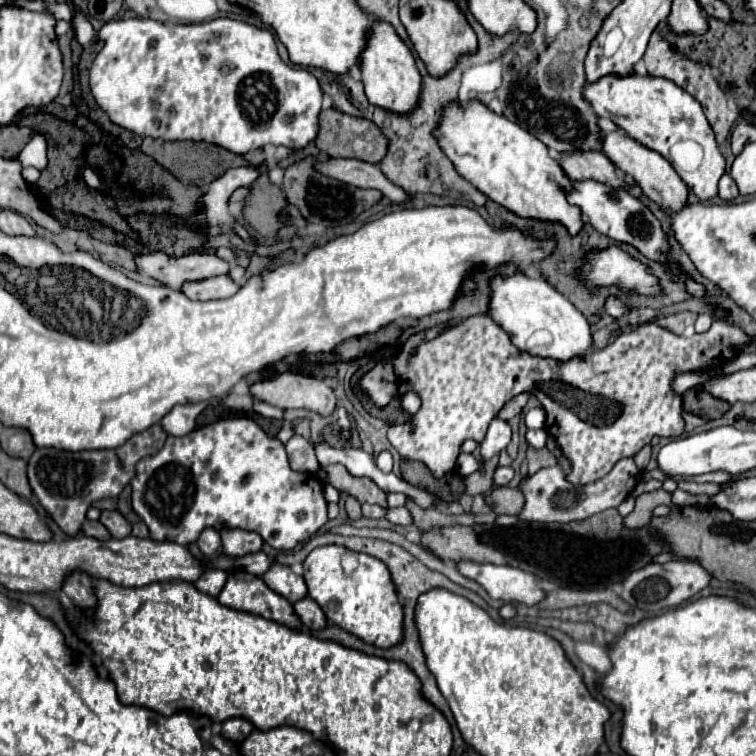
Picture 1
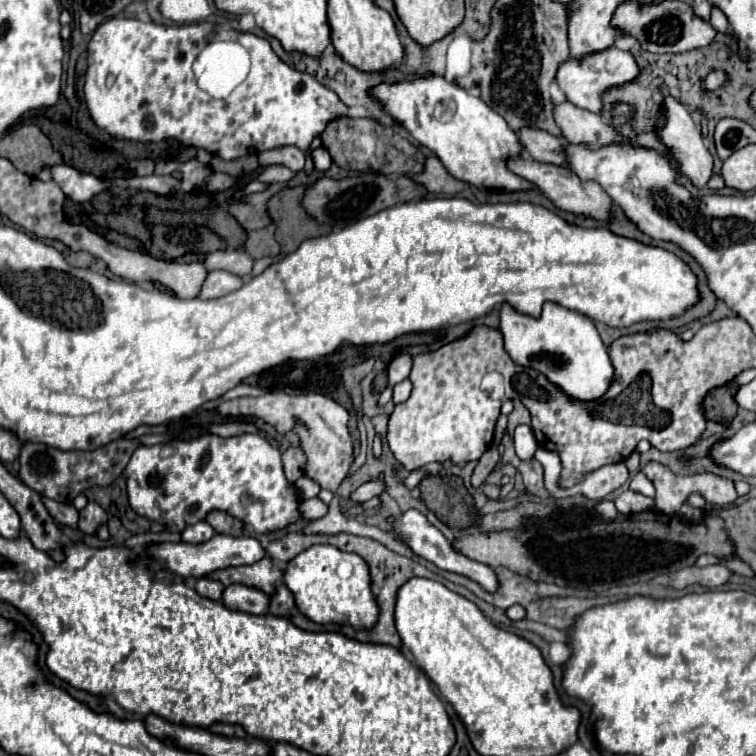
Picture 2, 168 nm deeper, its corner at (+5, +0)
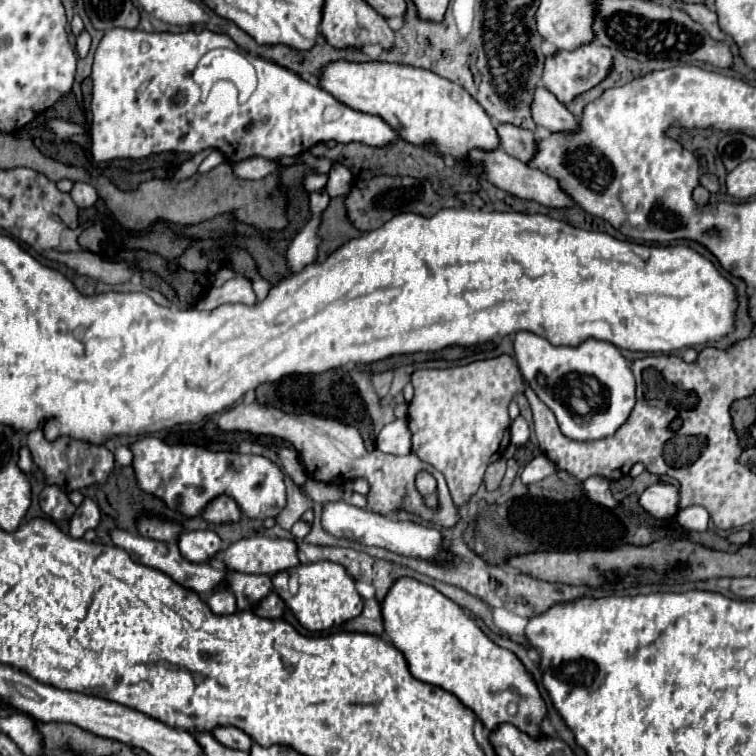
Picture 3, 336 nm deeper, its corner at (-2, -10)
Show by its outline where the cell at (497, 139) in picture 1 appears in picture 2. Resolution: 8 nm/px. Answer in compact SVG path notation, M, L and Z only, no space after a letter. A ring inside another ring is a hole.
M438 75L418 77L416 81L396 85L378 85L374 95L382 101L392 119L400 123L416 139L416 143L436 153L446 171L458 181L470 183L478 189L502 189L508 193L538 191L536 185L522 181L522 177L508 169L508 159L522 155L524 145L508 127L504 117L494 113L480 97L470 95L462 87L448 83Z

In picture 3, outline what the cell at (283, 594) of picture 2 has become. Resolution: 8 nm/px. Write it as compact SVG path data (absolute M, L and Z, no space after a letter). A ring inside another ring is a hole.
M269 593L267 597L263 597L255 607L251 607L251 611L259 617L267 617L267 619L279 619L283 617L285 611L285 603L279 599L277 593Z

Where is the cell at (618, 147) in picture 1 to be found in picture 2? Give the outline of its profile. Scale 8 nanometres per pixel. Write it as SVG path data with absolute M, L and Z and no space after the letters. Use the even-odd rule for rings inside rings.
M572 103L556 105L554 117L566 141L572 145L586 145L590 149L600 149L604 145L616 145L624 141L624 137L600 115L580 109Z

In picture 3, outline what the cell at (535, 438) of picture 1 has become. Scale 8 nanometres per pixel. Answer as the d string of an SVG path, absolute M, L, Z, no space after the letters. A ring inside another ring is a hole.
M519 415L515 421L513 421L513 425L511 425L511 443L513 445L525 445L529 441L529 425L527 425L527 421Z

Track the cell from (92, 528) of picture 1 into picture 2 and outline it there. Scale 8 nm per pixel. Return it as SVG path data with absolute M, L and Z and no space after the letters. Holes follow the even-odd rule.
M42 499L46 509L50 511L50 515L62 523L62 525L68 525L72 529L78 529L78 511L72 507L72 505L62 505L62 503L56 503L56 501L50 501L50 499Z

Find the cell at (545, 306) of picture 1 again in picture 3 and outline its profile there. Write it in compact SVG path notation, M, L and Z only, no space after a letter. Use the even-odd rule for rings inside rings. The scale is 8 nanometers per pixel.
M519 331L515 359L527 385L555 413L561 433L573 441L599 441L615 435L635 407L633 371L611 343L587 339L579 347L553 347L535 333Z

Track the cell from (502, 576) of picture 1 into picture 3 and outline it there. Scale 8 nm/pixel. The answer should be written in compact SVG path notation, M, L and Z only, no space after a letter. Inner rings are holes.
M345 501L325 503L323 513L321 513L321 525L323 525L323 529L327 533L331 533L335 537L357 541L361 545L385 547L385 549L395 551L399 555L423 557L423 559L433 559L433 557L443 557L445 555L445 563L453 559L451 553L443 553L443 535L437 529L423 527L423 525L417 525L417 523L411 523L411 521L387 519L385 515L377 515L373 511L367 511L367 509L353 507L349 503L345 503Z

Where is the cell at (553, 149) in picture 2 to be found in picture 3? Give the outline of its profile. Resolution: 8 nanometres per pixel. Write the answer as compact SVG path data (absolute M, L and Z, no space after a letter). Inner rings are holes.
M497 123L495 129L499 135L499 147L505 153L509 153L511 157L515 157L523 163L527 163L533 157L535 137L531 131L525 131L515 125L507 125L507 123Z

